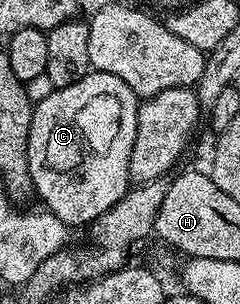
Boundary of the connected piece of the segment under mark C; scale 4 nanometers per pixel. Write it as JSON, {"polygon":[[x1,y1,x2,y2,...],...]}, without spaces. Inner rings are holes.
{"polygon":[[91,70,80,81,76,81,67,87,59,87,53,90,50,96,34,103,34,116,28,133,28,169,34,182,37,198,40,197,46,202,43,203,45,210,51,211,56,217,60,217,60,221,64,221,67,227,77,229,81,223,86,223,85,225,93,224,112,205,116,205,116,201,125,197,126,192,130,190,132,186,130,157,132,155,132,145,136,139,136,117,138,116,139,102,140,99,134,94,133,89,126,85,120,77,113,76,112,73]]}

